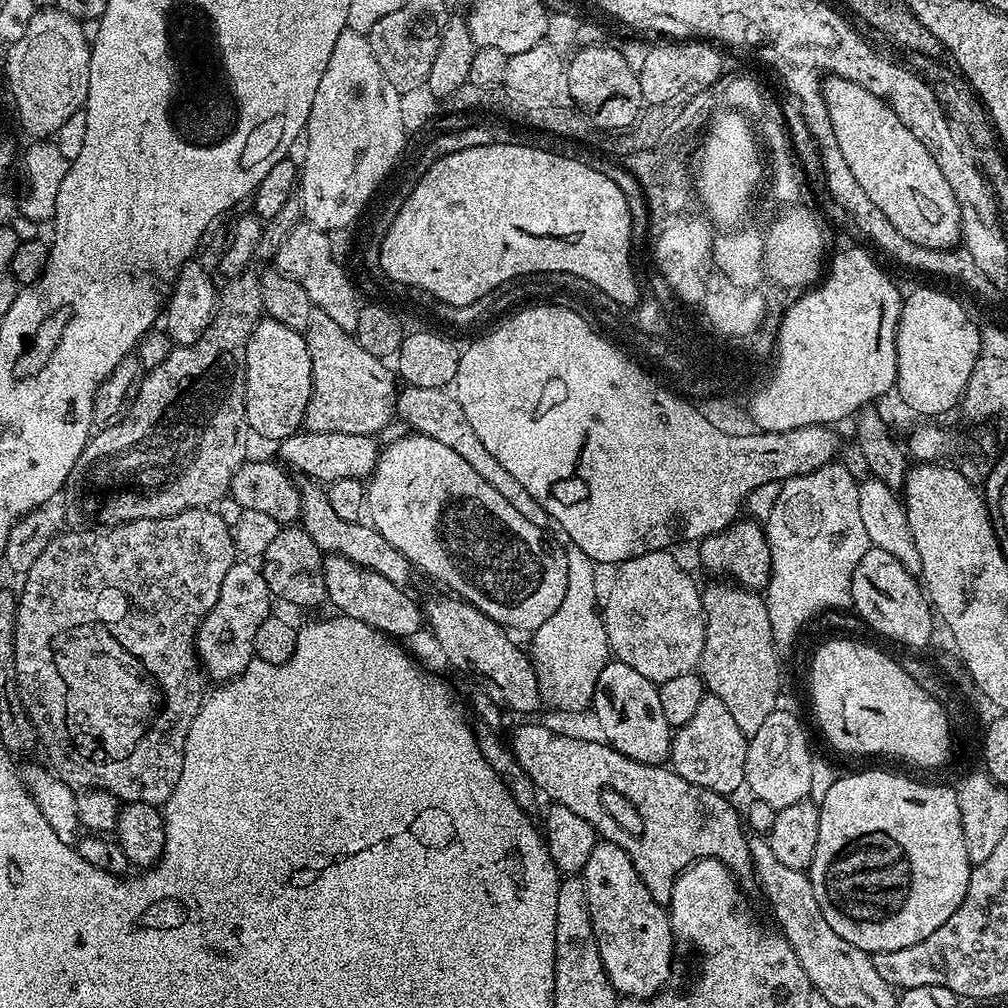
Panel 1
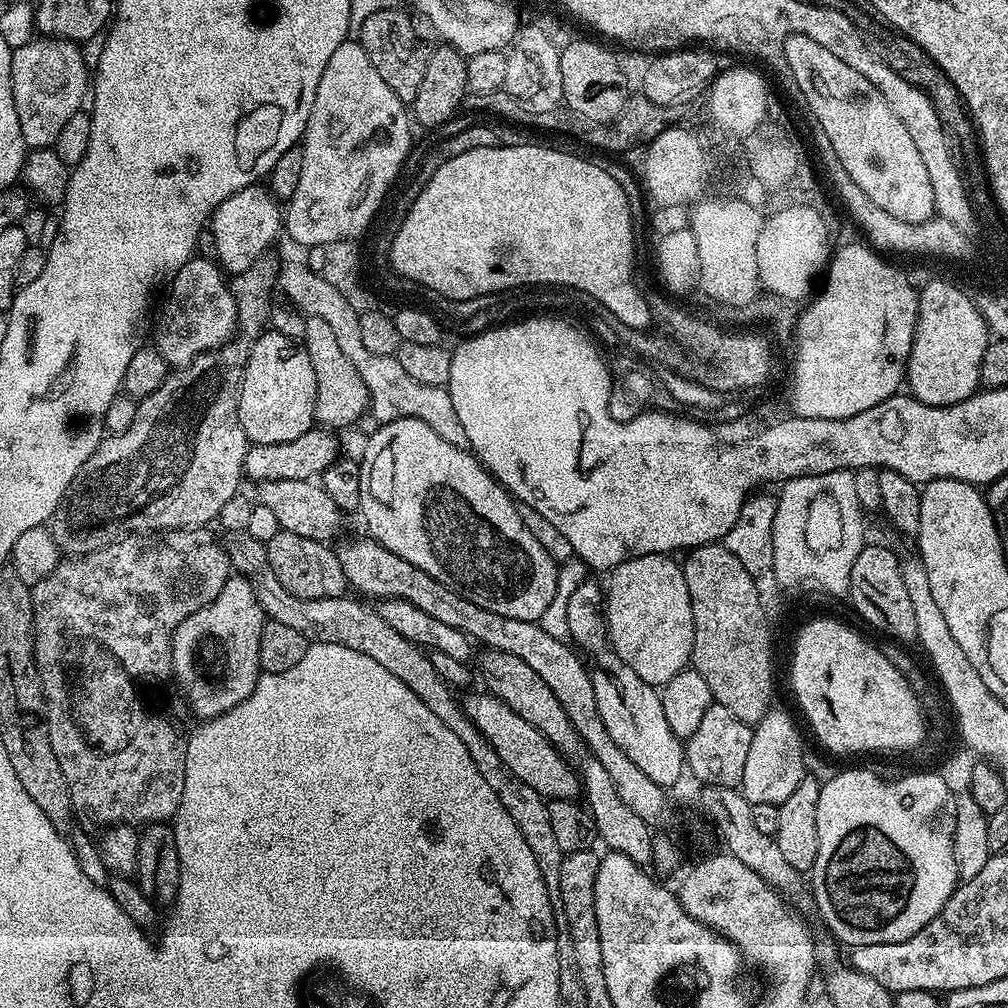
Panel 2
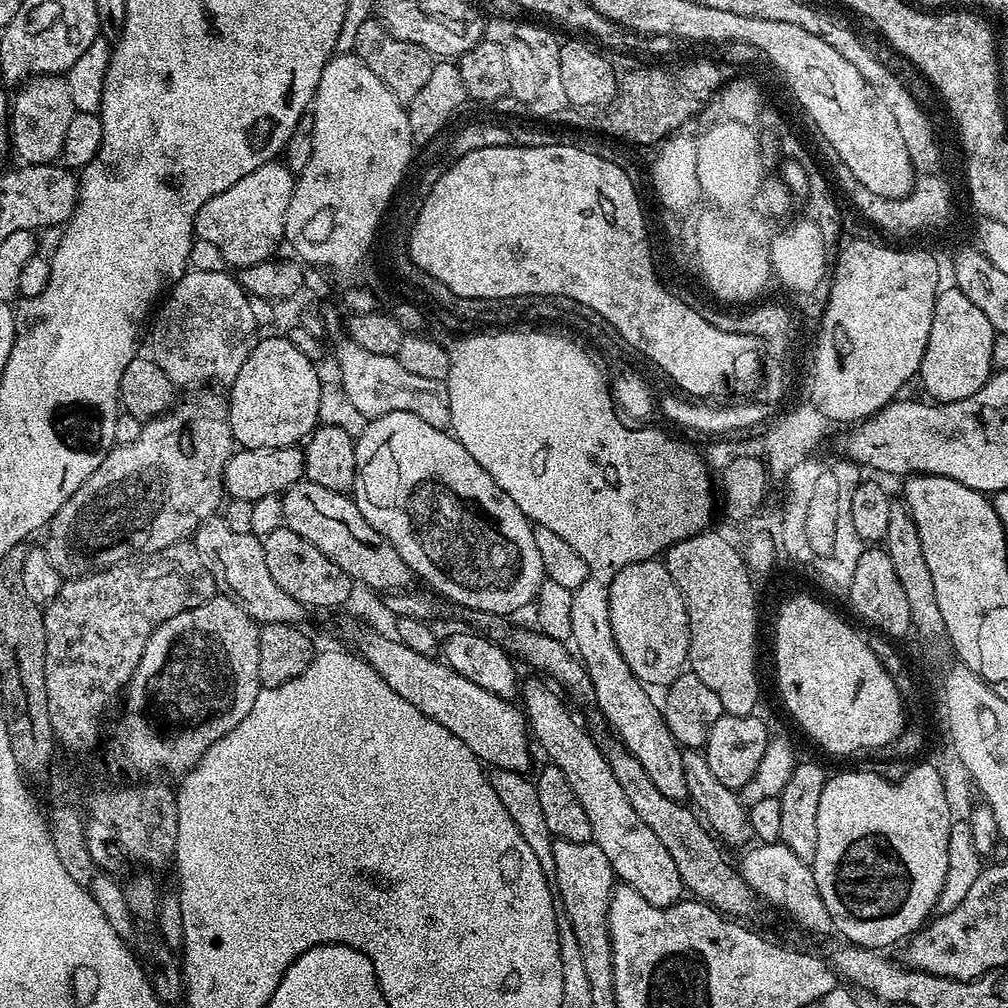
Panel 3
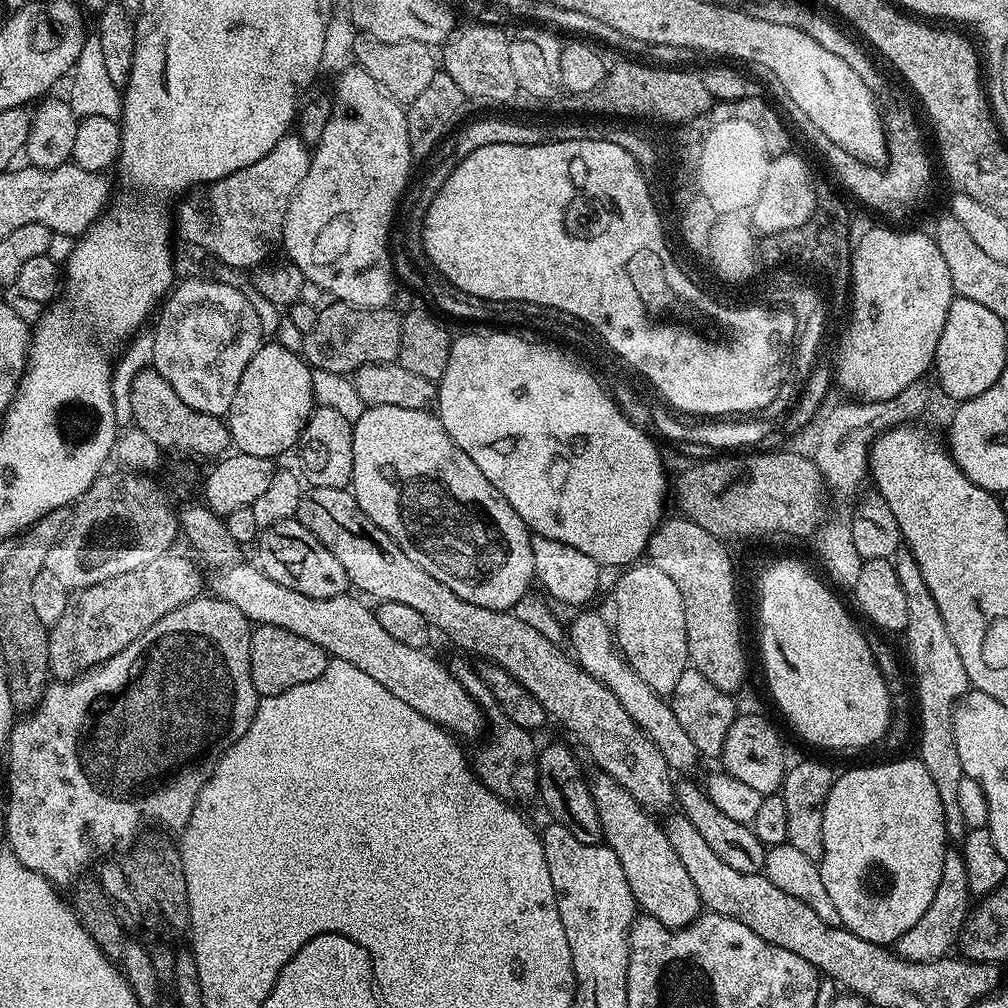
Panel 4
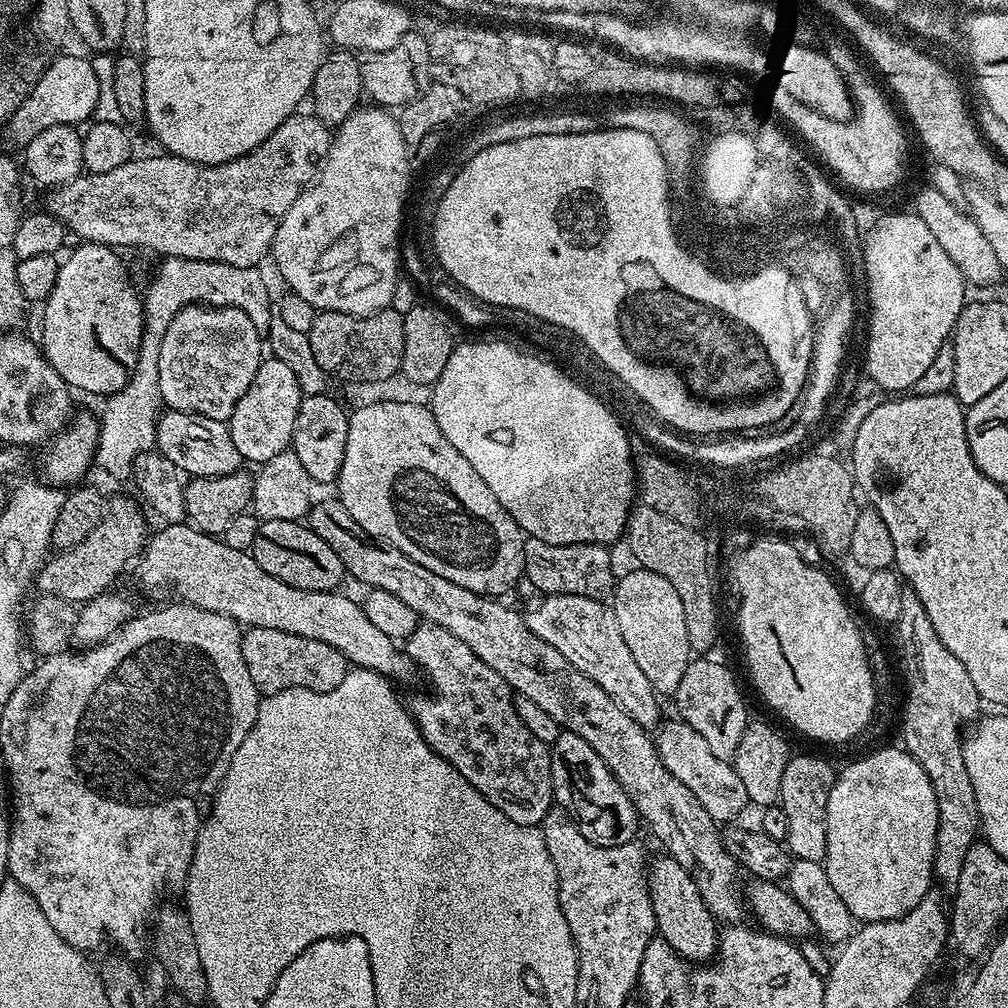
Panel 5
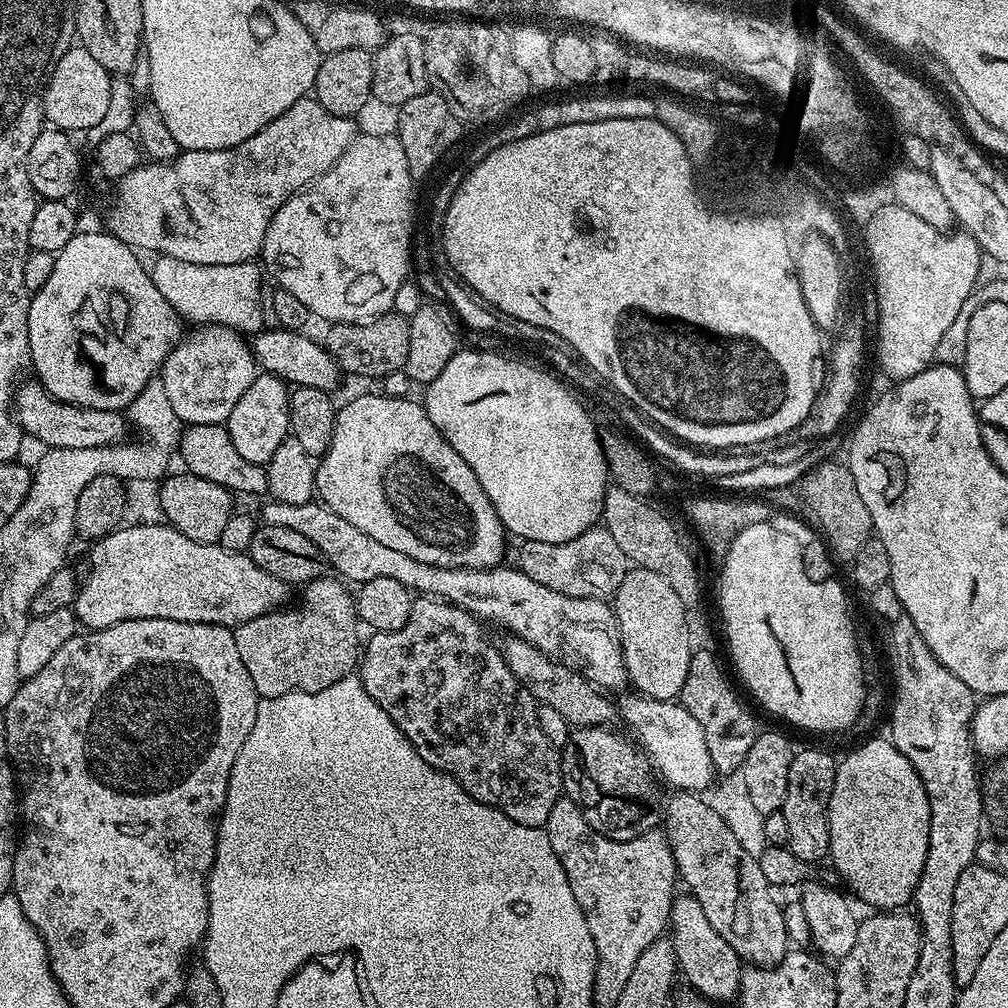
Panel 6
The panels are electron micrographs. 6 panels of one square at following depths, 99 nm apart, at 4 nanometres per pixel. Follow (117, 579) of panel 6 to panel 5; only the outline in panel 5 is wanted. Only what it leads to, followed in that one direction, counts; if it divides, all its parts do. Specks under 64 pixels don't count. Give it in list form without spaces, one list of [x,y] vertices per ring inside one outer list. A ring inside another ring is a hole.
[[[187,522],[169,523],[162,527],[160,533],[149,539],[142,555],[139,557],[140,580],[148,588],[173,588],[179,599],[186,604],[193,604],[202,610],[214,610],[214,614],[226,614],[237,624],[248,628],[269,628],[270,630],[282,630],[290,634],[298,634],[302,638],[314,638],[326,642],[326,646],[334,646],[344,657],[349,665],[357,668],[365,668],[376,672],[379,676],[389,681],[404,679],[414,670],[412,659],[407,651],[397,641],[386,638],[386,634],[373,626],[370,618],[366,618],[363,603],[351,600],[343,596],[343,591],[319,592],[318,590],[298,590],[294,586],[286,586],[286,582],[278,582],[248,552],[242,550],[230,550],[230,546],[224,544],[223,539],[207,536]]]

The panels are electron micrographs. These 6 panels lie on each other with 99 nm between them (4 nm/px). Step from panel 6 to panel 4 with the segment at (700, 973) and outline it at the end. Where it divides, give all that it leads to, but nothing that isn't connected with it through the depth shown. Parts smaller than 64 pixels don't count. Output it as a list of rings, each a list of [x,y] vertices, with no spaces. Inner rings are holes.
[[[603,774],[597,777],[591,781],[592,797],[602,822],[603,843],[618,854],[622,874],[626,874],[626,882],[630,882],[637,909],[667,928],[685,928],[701,915],[702,905],[690,874],[683,868],[678,854],[674,854],[674,846],[670,846],[670,838],[617,780]]]

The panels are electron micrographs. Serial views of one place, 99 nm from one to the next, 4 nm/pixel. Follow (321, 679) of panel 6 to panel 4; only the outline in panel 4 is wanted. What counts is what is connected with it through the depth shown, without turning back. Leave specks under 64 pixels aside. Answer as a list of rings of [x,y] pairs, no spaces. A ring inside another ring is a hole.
[[[257,624],[253,627],[250,638],[250,678],[257,697],[282,694],[294,686],[302,686],[302,682],[314,682],[326,671],[330,663],[327,652],[314,642],[306,642],[306,638],[298,638],[298,634],[290,634],[282,626]]]

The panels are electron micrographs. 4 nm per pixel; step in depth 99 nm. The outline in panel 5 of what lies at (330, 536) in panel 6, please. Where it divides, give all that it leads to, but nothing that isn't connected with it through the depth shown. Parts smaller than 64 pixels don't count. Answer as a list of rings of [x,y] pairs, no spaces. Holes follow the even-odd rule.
[[[544,596],[541,601],[537,608],[526,612],[530,630],[550,642],[570,666],[598,682],[638,726],[655,729],[661,723],[658,693],[650,686],[650,678],[642,674],[638,662],[634,662],[634,654],[630,654],[630,646],[626,646],[626,638],[622,638],[622,630],[618,630],[618,618],[611,606],[603,599],[585,596]]]

